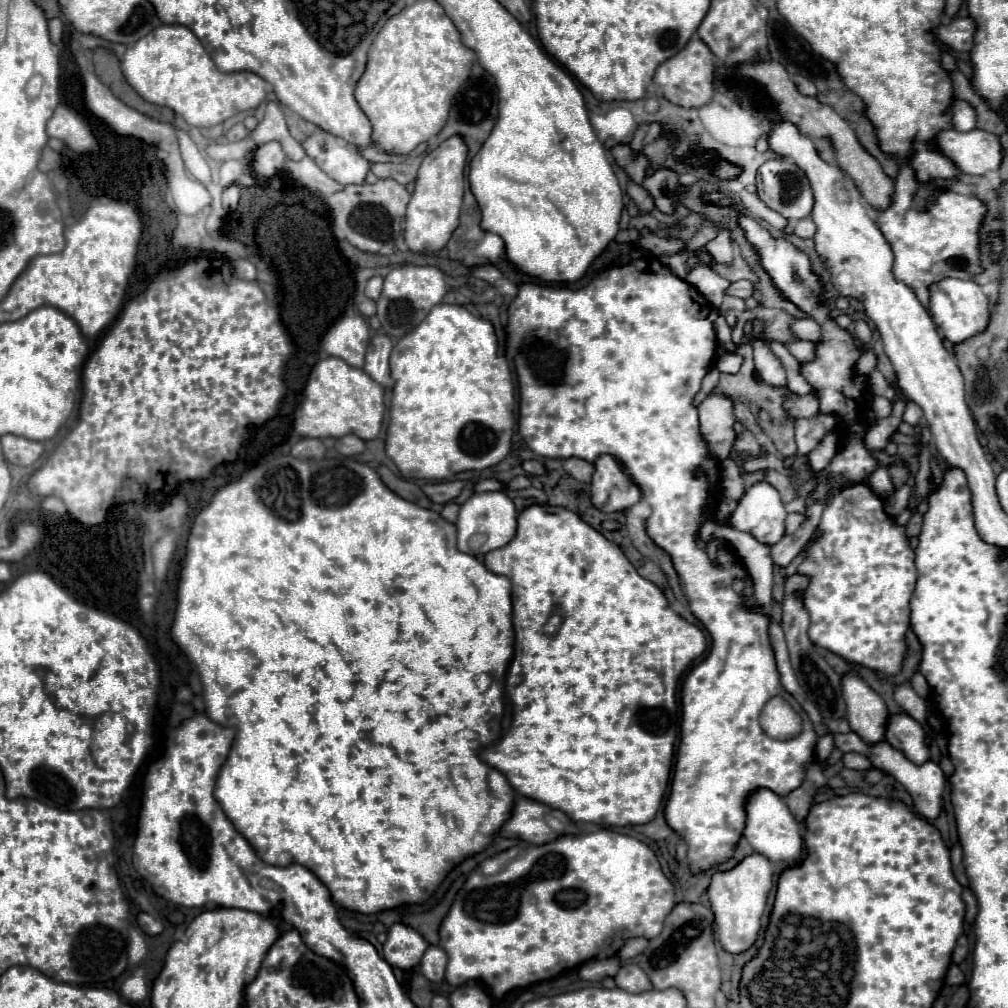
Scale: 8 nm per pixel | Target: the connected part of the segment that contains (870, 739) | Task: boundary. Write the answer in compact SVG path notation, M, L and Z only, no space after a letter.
M847 674L841 686L851 730L859 734L867 746L883 742L889 722L889 710L885 702L857 674Z

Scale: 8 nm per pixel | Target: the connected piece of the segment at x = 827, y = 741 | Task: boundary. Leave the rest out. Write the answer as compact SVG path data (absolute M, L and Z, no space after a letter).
M827 734L819 737L817 746L816 746L816 756L819 760L827 759L832 750L834 749L833 736Z

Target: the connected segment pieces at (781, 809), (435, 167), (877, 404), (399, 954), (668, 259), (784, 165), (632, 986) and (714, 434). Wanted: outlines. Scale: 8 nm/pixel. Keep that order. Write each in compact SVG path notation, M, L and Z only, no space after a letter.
M757 790L747 800L747 826L743 836L757 854L763 854L771 862L797 862L803 852L803 836L795 816L789 812L785 800L771 790Z
M451 136L439 148L429 152L423 158L419 168L415 190L405 216L405 242L413 252L439 252L447 246L459 224L459 210L463 204L463 188L465 188L465 162L467 162L467 146L463 138Z
M875 396L873 398L873 412L877 418L887 418L891 414L891 400L883 398L883 396Z
M393 924L387 934L387 942L383 944L383 958L391 966L409 970L419 964L427 946L429 944L425 942L425 938L411 926Z
M687 252L675 254L675 256L661 256L661 262L663 262L665 266L669 266L669 268L673 270L673 274L677 274L679 278L685 278L685 274L687 274L687 268L685 268L687 256L689 256Z
M789 158L767 160L759 168L763 202L789 220L807 218L813 210L813 194L805 172Z
M637 964L621 966L621 970L615 976L615 982L621 990L627 990L627 992L645 992L653 988L647 974Z
M711 394L699 404L699 422L705 440L709 442L709 450L719 460L729 458L729 450L733 448L735 434L735 414L733 400L727 394Z

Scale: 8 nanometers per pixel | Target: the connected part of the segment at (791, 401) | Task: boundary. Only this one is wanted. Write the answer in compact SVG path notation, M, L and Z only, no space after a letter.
M791 394L783 402L783 408L787 412L791 412L791 416L795 416L795 418L813 418L813 416L819 414L819 402L811 394L807 394L807 396L795 396L795 394Z

